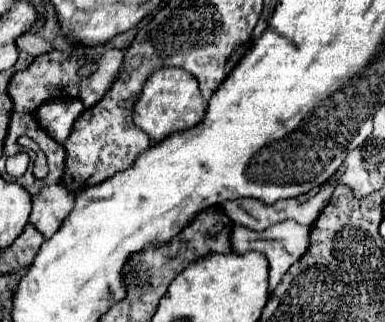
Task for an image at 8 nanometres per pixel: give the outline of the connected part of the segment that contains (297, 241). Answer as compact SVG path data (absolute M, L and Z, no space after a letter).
M284 220L264 232L256 232L244 226L234 226L232 230L232 250L238 254L246 254L250 250L258 250L262 252L268 262L270 262L270 290L274 290L278 286L278 282L282 280L282 276L286 274L286 270L306 252L308 248L308 236L310 236L310 228L294 222L294 220Z

